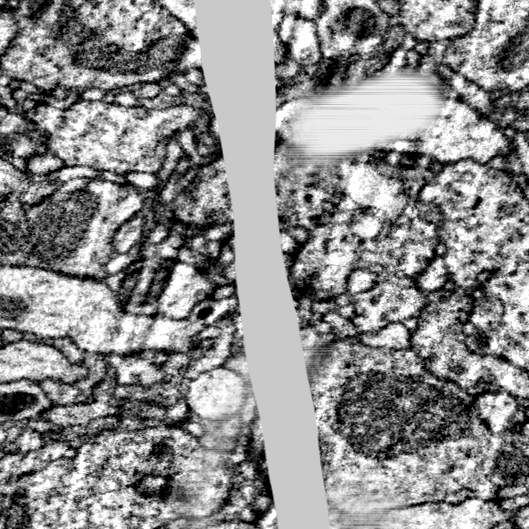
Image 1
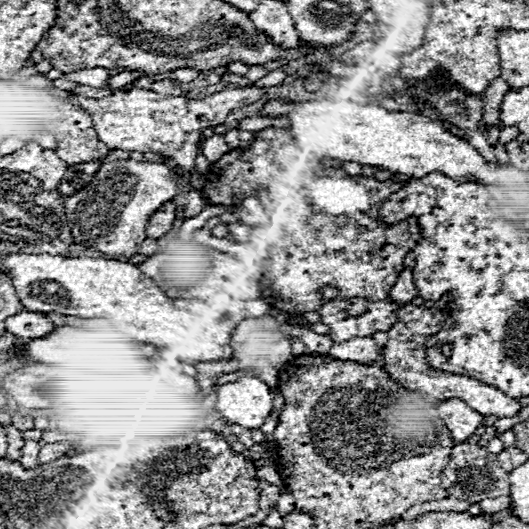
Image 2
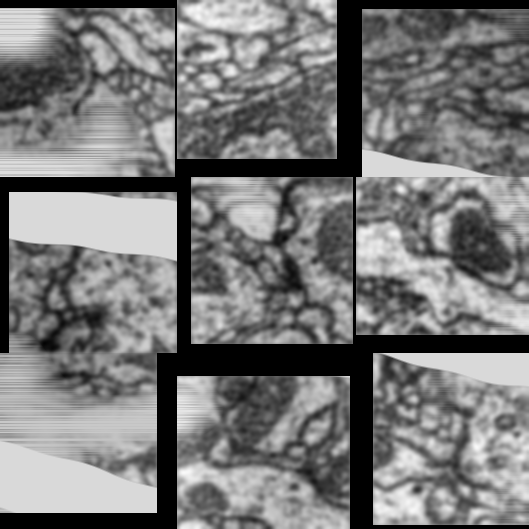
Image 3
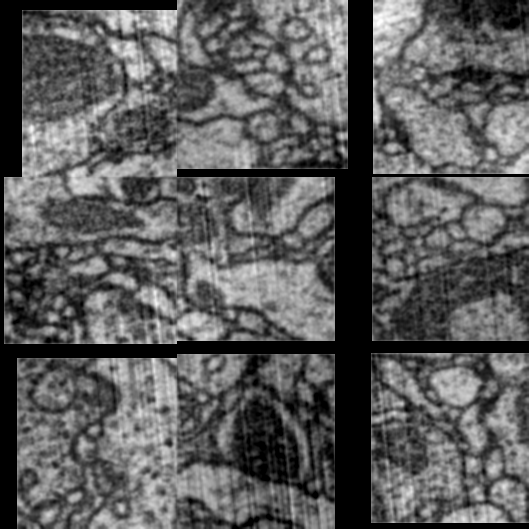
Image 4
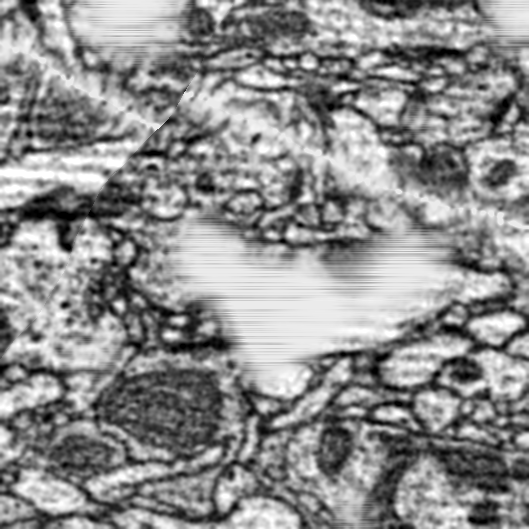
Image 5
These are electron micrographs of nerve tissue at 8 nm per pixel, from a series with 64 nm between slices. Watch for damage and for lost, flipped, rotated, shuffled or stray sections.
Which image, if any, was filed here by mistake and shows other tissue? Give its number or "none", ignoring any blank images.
none

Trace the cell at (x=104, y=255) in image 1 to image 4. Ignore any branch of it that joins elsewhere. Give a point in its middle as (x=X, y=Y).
(x=286, y=187)

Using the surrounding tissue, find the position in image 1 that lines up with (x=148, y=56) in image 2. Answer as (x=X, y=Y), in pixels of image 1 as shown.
(x=107, y=71)

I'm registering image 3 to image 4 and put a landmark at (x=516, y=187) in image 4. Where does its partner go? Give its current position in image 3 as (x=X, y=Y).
(x=289, y=16)

